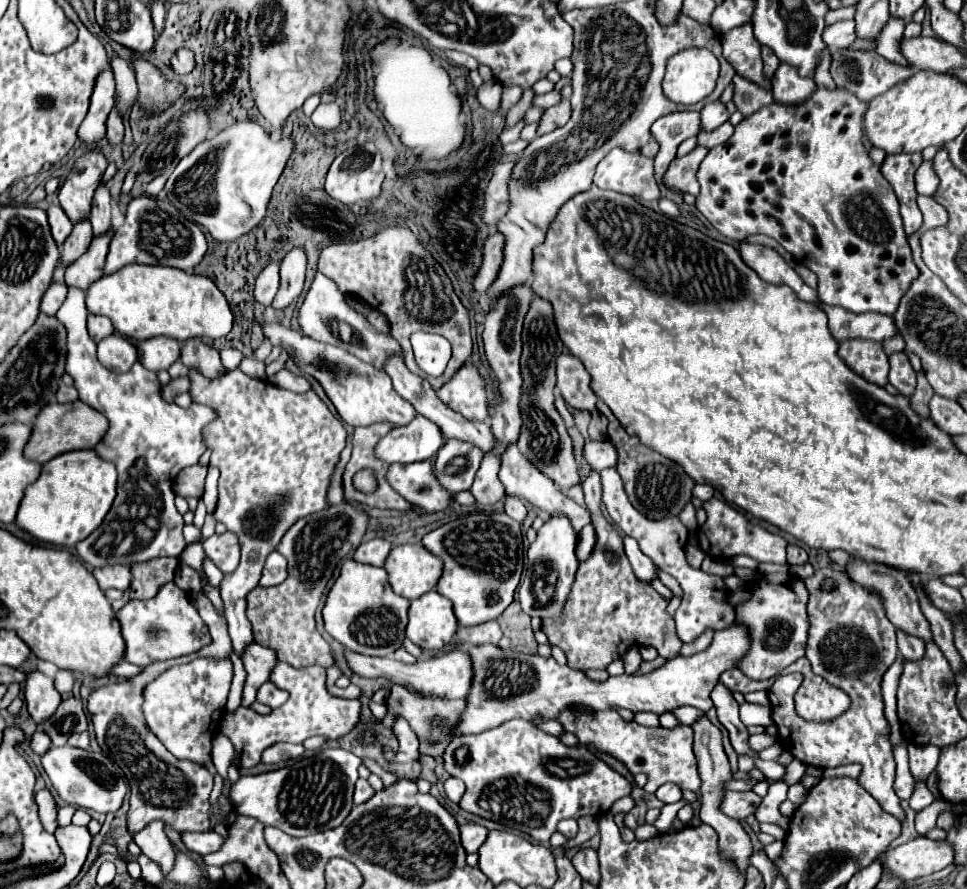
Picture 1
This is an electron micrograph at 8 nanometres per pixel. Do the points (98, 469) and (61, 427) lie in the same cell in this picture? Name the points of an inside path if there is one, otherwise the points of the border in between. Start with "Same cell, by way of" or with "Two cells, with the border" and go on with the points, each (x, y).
Two cells, with the border (42, 465), (49, 462), (49, 460), (52, 460), (53, 458), (56, 458), (57, 456), (60, 456), (61, 454), (64, 454), (68, 451), (95, 449)

